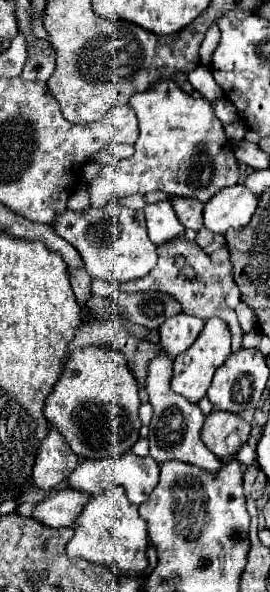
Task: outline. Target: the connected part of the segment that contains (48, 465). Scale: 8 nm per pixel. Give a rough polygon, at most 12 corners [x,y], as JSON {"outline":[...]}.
{"outline":[[51,426],[39,444],[33,484],[55,488],[73,472],[77,454]]}

